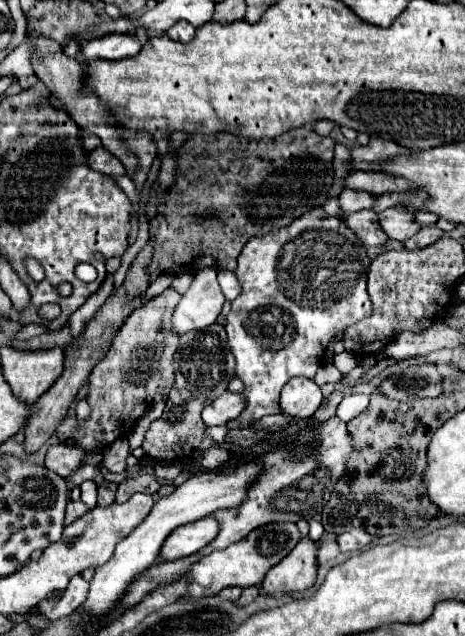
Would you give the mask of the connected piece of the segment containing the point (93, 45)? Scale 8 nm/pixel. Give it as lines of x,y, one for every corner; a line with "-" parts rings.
105,34
85,42
85,60
123,60
131,58
141,50
141,44
135,34

